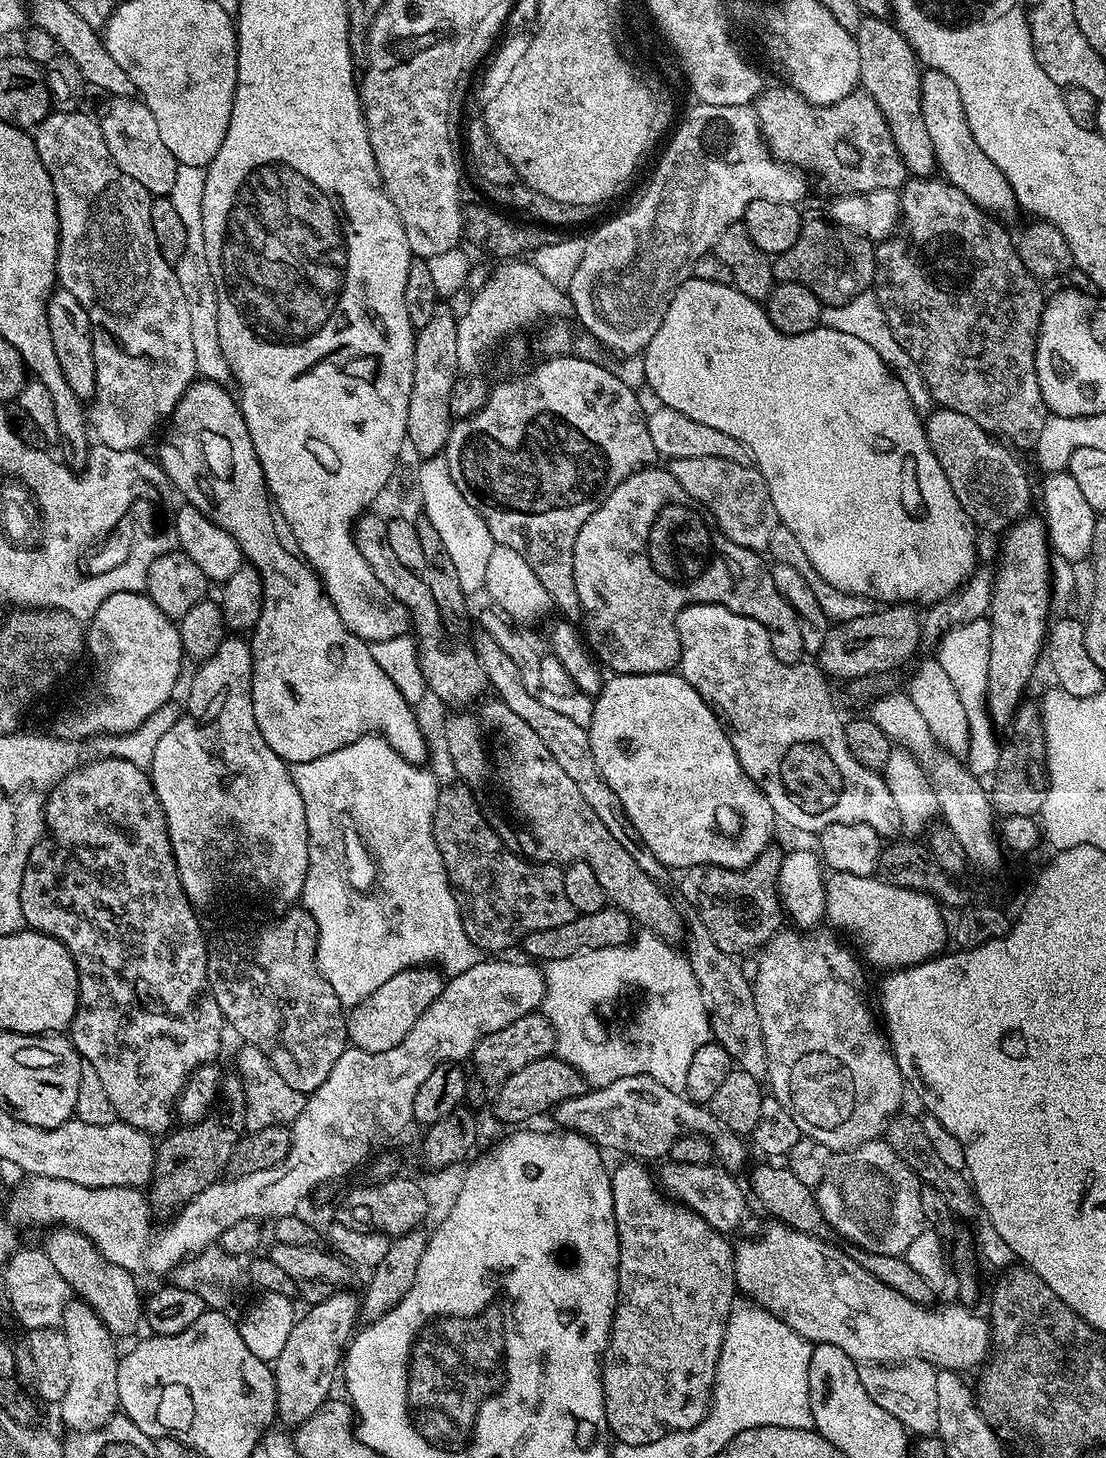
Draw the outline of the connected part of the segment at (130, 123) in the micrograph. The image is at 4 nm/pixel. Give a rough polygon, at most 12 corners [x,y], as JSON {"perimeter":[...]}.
{"perimeter":[[139,98],[99,117],[110,158],[153,198],[171,197],[176,159]]}

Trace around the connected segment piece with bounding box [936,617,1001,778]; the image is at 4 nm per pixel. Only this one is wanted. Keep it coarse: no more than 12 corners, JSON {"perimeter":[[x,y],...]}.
{"perimeter":[[991,621],[949,629],[936,659],[958,691],[964,761],[993,775],[1001,747],[988,712]]}

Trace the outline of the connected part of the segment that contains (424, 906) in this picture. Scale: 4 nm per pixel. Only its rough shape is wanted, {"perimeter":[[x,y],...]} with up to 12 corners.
{"perimeter":[[379,734],[291,765],[338,1002],[470,970],[441,785]]}

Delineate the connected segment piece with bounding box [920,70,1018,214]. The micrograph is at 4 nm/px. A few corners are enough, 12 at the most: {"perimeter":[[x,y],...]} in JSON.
{"perimeter":[[920,78],[943,179],[989,214],[1017,211],[1002,170],[968,129],[958,86]]}

